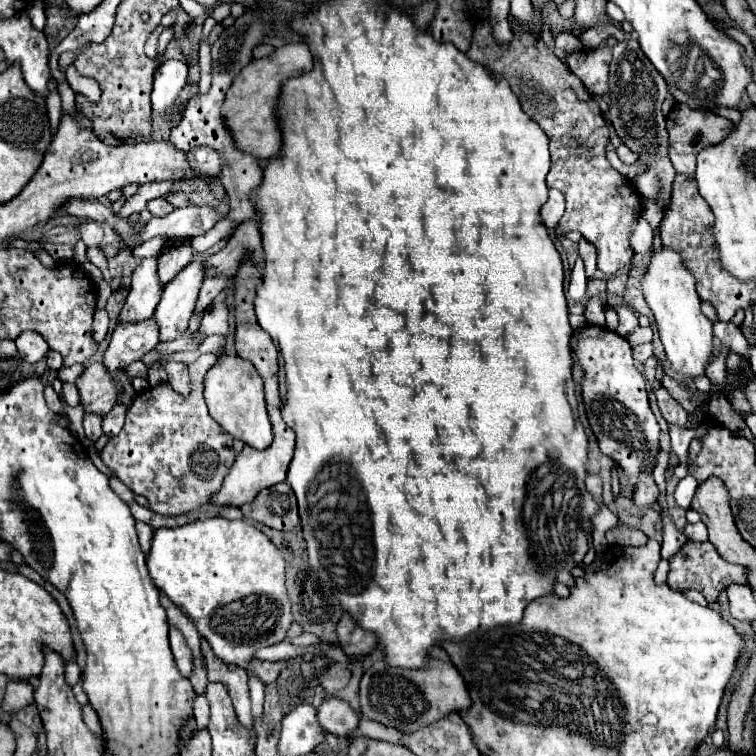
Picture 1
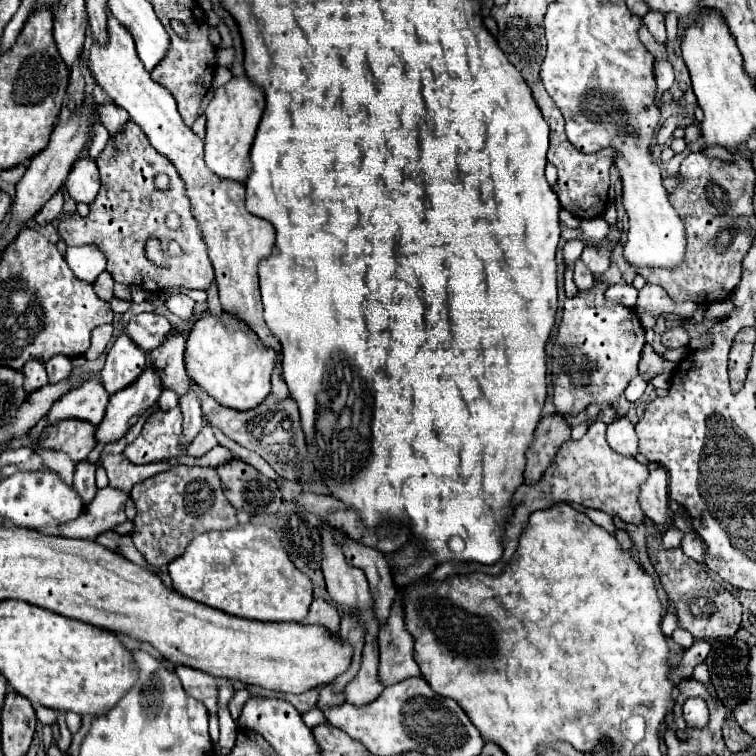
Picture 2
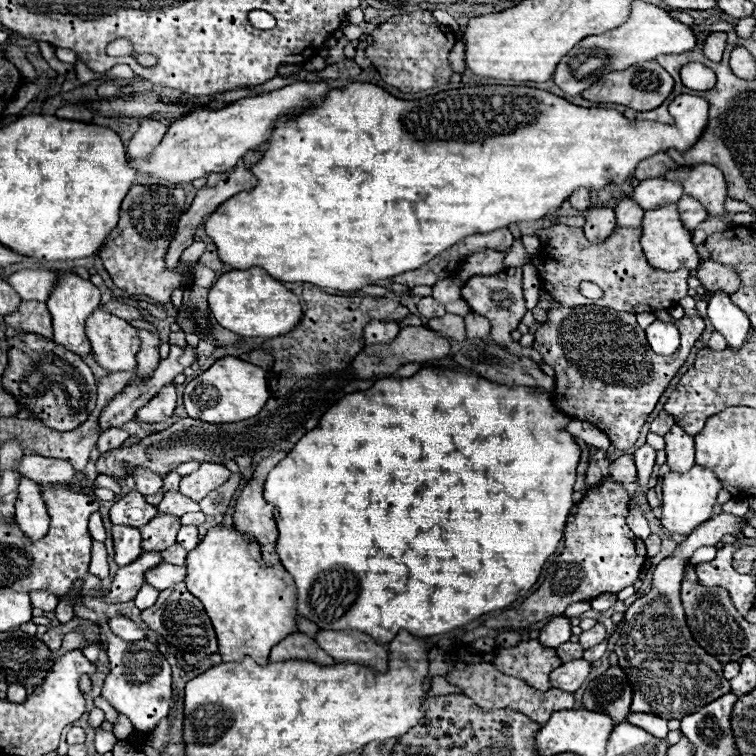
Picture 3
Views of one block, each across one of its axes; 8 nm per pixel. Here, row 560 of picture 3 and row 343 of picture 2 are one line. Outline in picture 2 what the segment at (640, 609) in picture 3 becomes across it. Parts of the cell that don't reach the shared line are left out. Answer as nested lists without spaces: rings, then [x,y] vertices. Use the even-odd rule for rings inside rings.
[[[674,326],[674,328],[668,328],[664,334],[662,334],[662,344],[666,348],[680,348],[680,346],[686,346],[690,342],[690,336],[688,332],[682,328],[682,326]]]

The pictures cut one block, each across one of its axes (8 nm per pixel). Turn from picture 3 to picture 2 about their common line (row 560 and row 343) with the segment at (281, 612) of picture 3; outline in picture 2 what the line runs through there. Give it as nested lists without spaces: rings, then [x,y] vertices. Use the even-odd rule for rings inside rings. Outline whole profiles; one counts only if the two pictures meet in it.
[[[222,312],[220,316],[204,316],[196,320],[186,340],[186,372],[188,376],[208,392],[218,404],[234,410],[250,410],[258,406],[270,392],[270,374],[276,366],[278,352],[266,348],[262,340],[242,320],[234,320],[232,314]]]

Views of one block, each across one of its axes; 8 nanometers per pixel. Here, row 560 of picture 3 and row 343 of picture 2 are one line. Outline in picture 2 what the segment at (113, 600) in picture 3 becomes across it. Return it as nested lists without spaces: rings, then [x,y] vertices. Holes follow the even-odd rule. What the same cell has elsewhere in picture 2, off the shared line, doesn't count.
[[[144,312],[144,314],[132,316],[124,332],[134,344],[138,344],[138,348],[142,348],[144,352],[150,352],[164,342],[170,328],[172,328],[170,322],[162,314]]]

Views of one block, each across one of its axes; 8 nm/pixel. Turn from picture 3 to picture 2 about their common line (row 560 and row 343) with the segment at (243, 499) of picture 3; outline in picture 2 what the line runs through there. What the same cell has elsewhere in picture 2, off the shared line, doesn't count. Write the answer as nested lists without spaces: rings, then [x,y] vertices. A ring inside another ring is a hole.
[[[108,12],[108,44],[98,46],[92,44],[90,50],[90,70],[98,82],[98,86],[130,114],[140,130],[148,136],[150,144],[156,148],[158,154],[166,156],[178,170],[180,178],[186,186],[186,196],[190,198],[192,216],[198,222],[198,230],[208,246],[208,256],[212,260],[216,272],[216,284],[220,292],[222,308],[230,314],[238,314],[258,336],[260,340],[280,350],[278,338],[270,332],[264,322],[262,314],[262,300],[260,300],[260,286],[258,286],[258,262],[270,254],[274,246],[274,226],[268,220],[262,220],[250,214],[244,206],[246,188],[242,182],[226,180],[216,176],[204,164],[204,142],[182,122],[174,96],[150,80],[150,74],[144,70],[144,64],[138,60],[134,40],[114,20]]]

